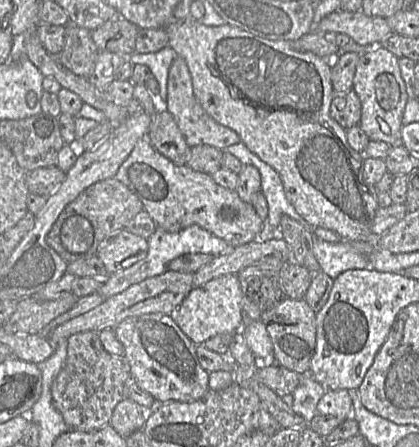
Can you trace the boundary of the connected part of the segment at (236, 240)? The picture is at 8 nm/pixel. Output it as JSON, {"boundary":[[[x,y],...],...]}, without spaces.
{"boundary":[[[147,137],[140,139],[134,149],[121,164],[116,175],[143,203],[157,228],[168,232],[178,232],[188,226],[198,225],[226,241],[231,247],[238,247],[258,239],[264,228],[264,220],[257,214],[252,203],[241,200],[236,190],[217,184],[209,174],[195,171],[188,165],[177,165],[159,153]]]}

